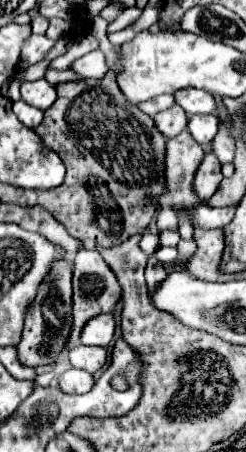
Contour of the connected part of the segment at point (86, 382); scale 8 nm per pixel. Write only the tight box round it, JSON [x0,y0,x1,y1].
[59,370,93,394]

